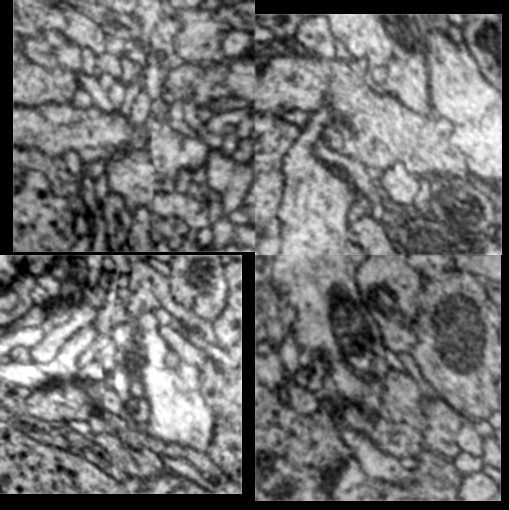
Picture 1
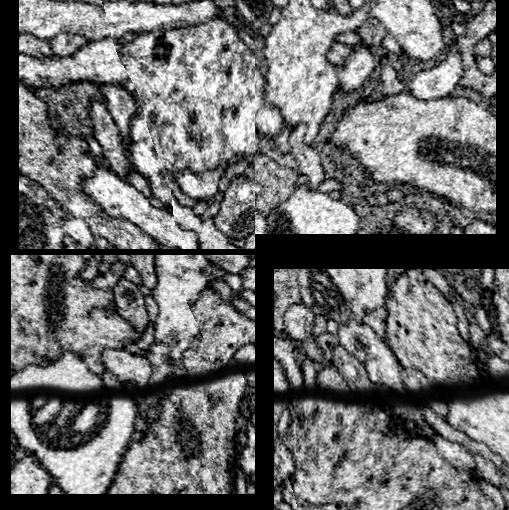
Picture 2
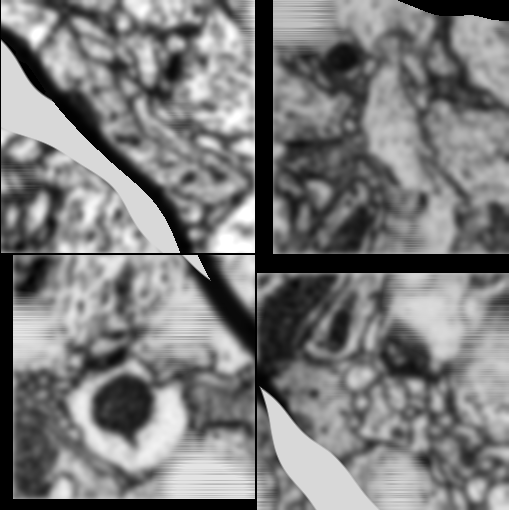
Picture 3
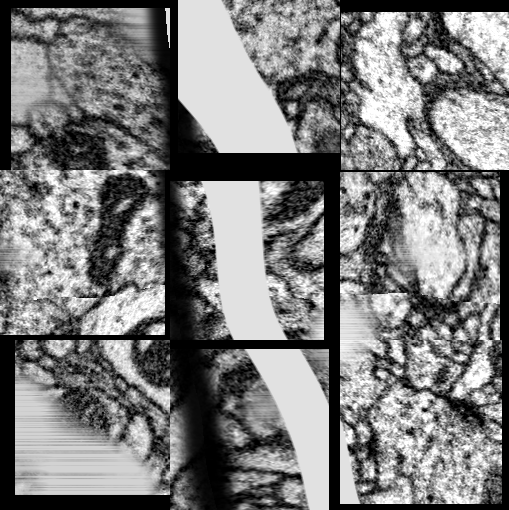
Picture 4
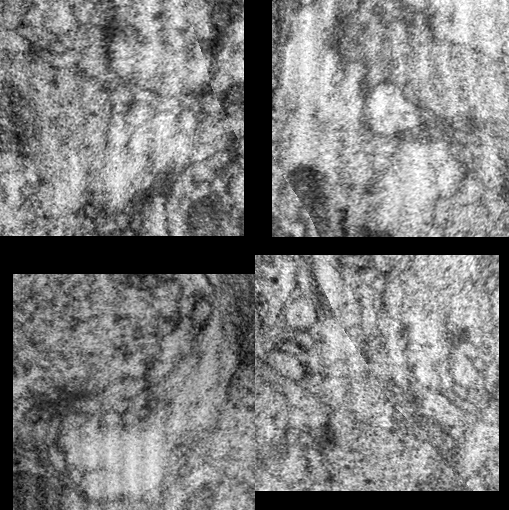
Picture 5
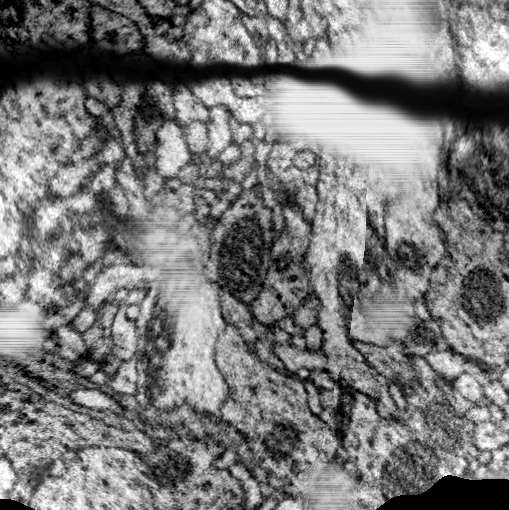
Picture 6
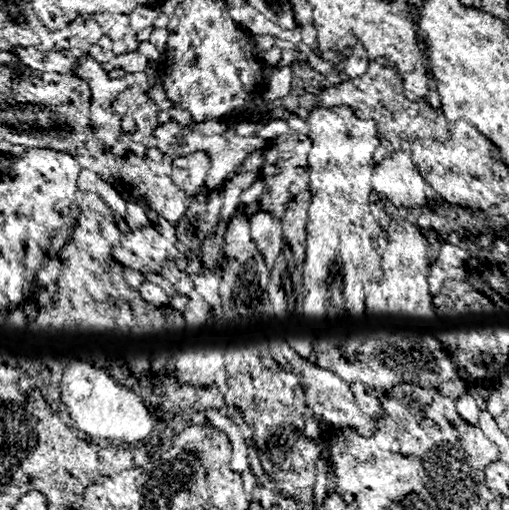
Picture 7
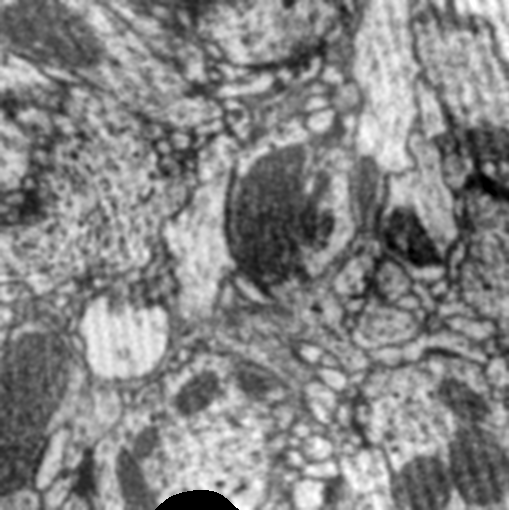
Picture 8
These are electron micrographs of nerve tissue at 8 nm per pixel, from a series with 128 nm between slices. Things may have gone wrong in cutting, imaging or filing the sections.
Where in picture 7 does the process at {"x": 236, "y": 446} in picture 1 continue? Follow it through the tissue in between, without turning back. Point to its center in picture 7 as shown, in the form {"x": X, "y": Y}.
{"x": 278, "y": 413}

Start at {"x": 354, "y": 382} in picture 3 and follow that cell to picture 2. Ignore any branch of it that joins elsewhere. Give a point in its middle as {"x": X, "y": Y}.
{"x": 299, "y": 319}

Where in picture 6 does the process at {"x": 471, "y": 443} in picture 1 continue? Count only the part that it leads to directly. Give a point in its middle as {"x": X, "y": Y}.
{"x": 468, "y": 386}

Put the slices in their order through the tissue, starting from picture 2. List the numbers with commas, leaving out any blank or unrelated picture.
2, 4, 3, 8, 5, 7, 6, 1

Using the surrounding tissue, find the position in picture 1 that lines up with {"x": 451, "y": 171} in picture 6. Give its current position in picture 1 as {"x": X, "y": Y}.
{"x": 427, "y": 240}

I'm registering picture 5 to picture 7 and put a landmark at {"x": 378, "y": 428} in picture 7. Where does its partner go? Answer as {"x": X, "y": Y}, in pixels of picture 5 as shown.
{"x": 377, "y": 439}

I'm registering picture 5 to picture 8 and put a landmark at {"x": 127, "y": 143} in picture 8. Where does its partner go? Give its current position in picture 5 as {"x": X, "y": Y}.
{"x": 70, "y": 226}

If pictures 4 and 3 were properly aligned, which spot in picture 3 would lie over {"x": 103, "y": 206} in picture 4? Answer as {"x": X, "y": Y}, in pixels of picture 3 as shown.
{"x": 122, "y": 219}

